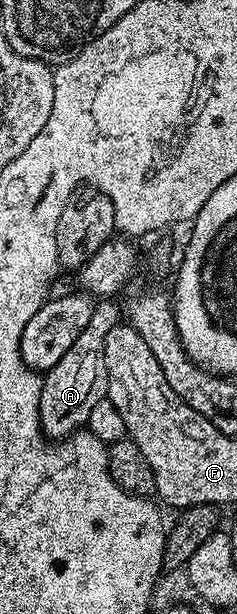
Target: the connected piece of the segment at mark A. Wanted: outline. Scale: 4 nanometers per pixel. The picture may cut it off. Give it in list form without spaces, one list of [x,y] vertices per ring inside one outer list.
[[[113,302],[94,303],[91,322],[65,352],[55,366],[46,371],[41,383],[39,416],[42,432],[48,439],[64,439],[82,429],[89,421],[95,403],[106,399],[109,390],[109,375],[105,362],[107,334],[116,324],[122,323],[123,312]]]

